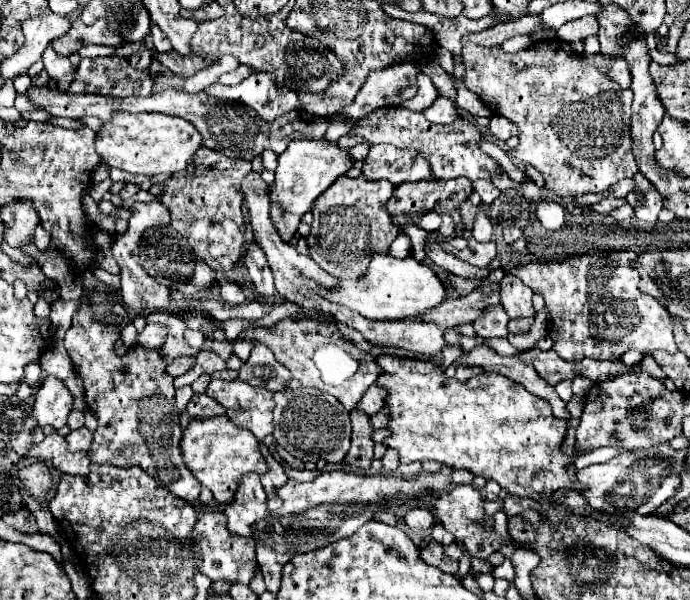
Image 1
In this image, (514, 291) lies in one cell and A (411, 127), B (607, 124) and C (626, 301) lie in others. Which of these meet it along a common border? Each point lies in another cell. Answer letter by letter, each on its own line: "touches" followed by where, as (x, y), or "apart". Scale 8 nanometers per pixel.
A: apart
B: apart
C: touches (521, 280)

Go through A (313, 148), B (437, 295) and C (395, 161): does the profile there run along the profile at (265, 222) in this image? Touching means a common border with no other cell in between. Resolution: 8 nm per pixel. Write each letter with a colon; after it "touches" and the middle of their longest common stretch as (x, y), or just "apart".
A: touches (273, 218)
B: touches (324, 297)
C: apart

